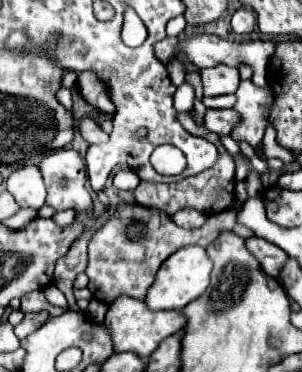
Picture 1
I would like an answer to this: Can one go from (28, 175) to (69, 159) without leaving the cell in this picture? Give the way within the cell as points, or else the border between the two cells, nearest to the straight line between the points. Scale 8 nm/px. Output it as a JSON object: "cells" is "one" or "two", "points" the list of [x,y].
{"cells":"two","points":[[39,165],[39,168],[43,173],[45,186],[47,187],[46,203]]}

